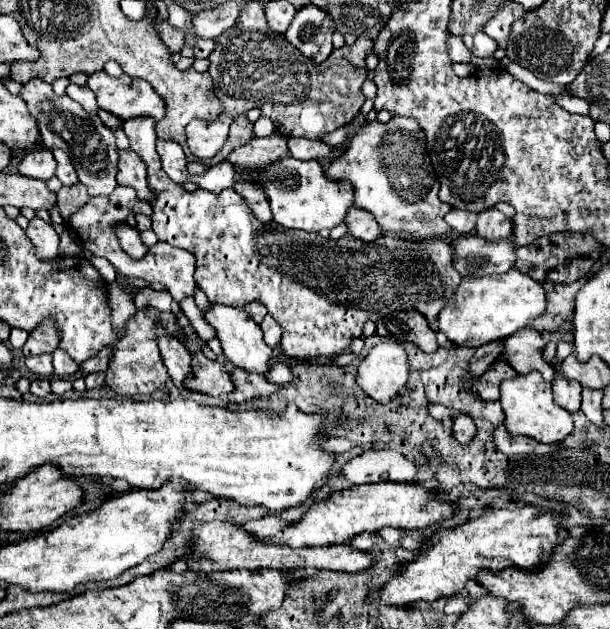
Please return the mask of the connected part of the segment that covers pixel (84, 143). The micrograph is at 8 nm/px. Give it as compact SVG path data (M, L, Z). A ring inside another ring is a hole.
M31 78L29 82L25 82L19 96L25 100L29 112L37 120L43 146L49 150L61 148L69 154L79 180L89 188L89 196L107 196L109 192L113 192L113 188L117 186L117 146L113 132L105 124L101 124L99 116L89 116L87 112L83 112L83 108L67 94L57 96L51 84L39 78Z

